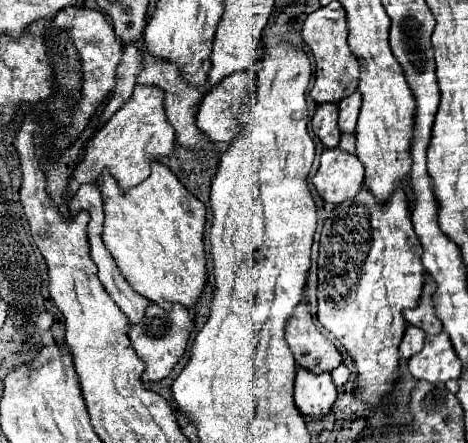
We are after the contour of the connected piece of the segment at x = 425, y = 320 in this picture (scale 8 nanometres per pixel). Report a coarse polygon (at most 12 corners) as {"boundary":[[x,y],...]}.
{"boundary":[[427,276],[419,306],[405,310],[405,320],[425,334],[439,334],[433,308],[437,282]]}

